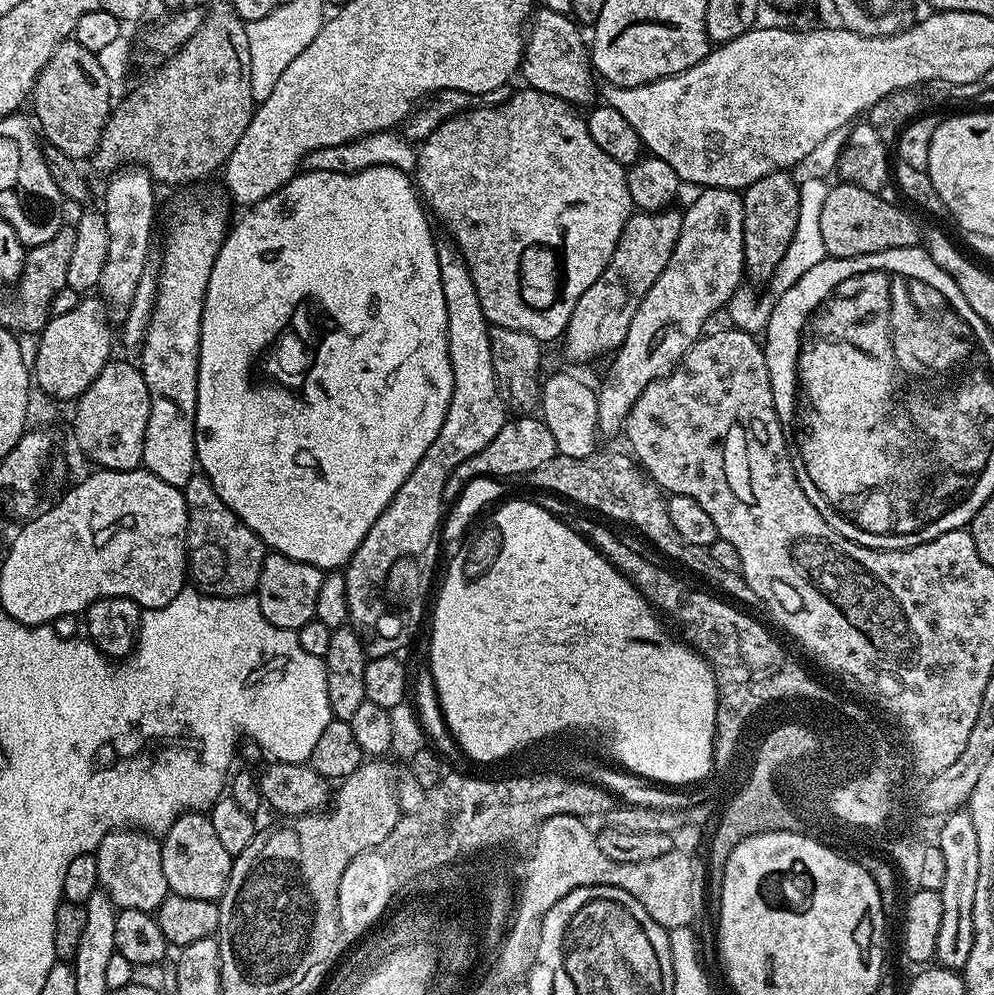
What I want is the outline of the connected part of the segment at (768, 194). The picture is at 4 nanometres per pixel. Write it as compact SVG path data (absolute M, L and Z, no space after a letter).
M787 171L771 172L749 188L743 189L744 198L744 270L747 279L771 281L774 270L794 238L800 209L800 186L791 180Z

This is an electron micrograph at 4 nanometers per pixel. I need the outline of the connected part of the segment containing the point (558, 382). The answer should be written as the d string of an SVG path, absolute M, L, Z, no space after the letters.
M556 372L543 381L538 395L538 412L544 425L554 434L557 453L571 458L582 458L597 451L598 444L598 402L597 389L572 372Z

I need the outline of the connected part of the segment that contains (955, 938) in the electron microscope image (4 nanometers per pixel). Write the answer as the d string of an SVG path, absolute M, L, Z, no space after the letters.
M967 810L954 811L939 825L938 847L946 862L946 878L942 878L939 893L942 898L942 922L938 930L938 946L934 957L941 968L963 970L974 946L974 894L978 887L978 833L974 831L974 818Z

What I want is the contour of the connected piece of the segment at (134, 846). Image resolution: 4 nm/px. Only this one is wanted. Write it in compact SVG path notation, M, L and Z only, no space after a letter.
M135 827L115 828L102 838L95 850L98 862L99 887L107 894L117 909L133 908L155 913L156 907L168 895L166 874L162 874L161 841L155 835Z

